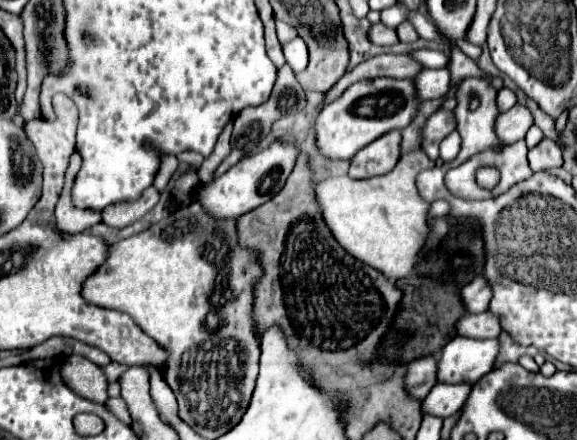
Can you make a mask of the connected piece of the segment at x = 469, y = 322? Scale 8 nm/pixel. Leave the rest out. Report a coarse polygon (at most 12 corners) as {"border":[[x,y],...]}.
{"border":[[492,312],[464,314],[458,336],[496,338],[502,328]]}

